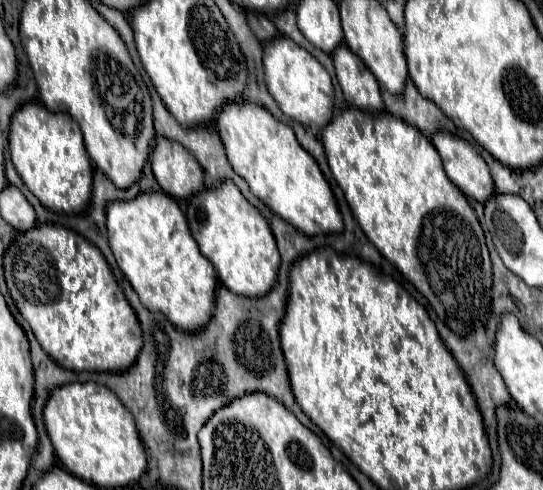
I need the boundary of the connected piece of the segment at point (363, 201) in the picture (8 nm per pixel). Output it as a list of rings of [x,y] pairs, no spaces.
[[[348,108],[334,116],[324,128],[322,144],[326,148],[330,170],[338,186],[344,190],[356,222],[380,254],[416,286],[452,332],[466,336],[484,326],[492,308],[492,264],[484,232],[466,196],[448,180],[432,142],[418,128],[404,124],[404,120],[394,118],[392,114],[380,112],[364,116],[356,108]]]

